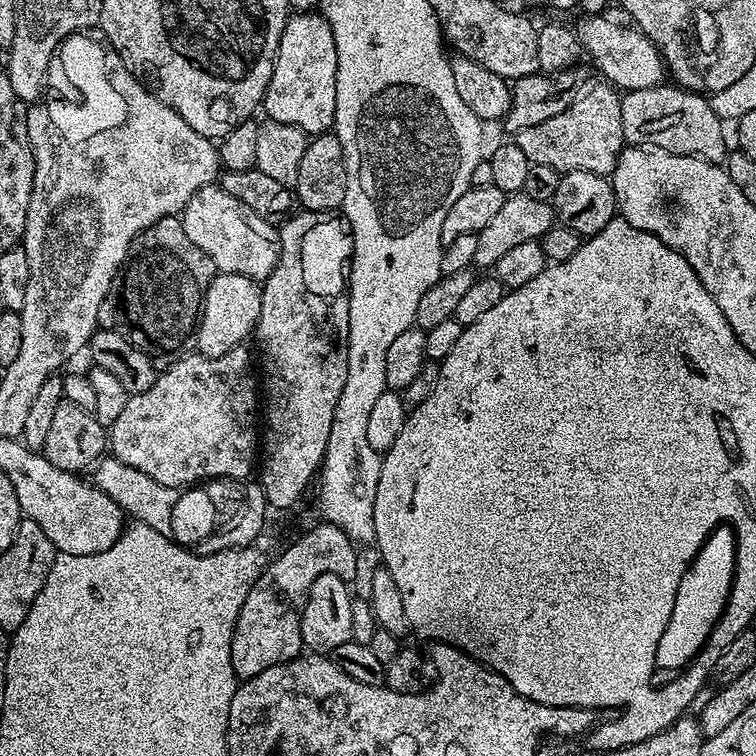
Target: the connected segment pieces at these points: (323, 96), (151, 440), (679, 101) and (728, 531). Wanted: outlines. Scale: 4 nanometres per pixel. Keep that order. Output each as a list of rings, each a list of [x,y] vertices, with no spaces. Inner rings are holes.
[[[319,11],[296,12],[289,15],[282,30],[280,49],[276,51],[276,61],[268,89],[262,105],[263,115],[274,122],[294,126],[309,137],[327,133],[336,122],[336,75],[338,74],[338,50],[334,46],[334,34],[328,19]]]
[[[241,346],[221,356],[191,354],[176,358],[181,360],[173,359],[173,364],[157,375],[150,390],[129,395],[122,414],[118,414],[118,422],[114,422],[110,429],[111,455],[126,466],[134,466],[134,470],[142,470],[142,474],[150,474],[154,482],[162,482],[162,486],[177,490],[220,477],[234,480],[251,477],[254,472],[252,459],[256,456],[256,460],[258,456],[258,380],[252,377],[252,356],[246,349]]]
[[[657,86],[623,93],[622,130],[628,144],[653,144],[679,156],[699,156],[701,160],[720,162],[725,159],[725,125],[699,92],[679,86]]]
[[[720,525],[707,538],[692,561],[675,595],[674,610],[655,651],[657,669],[676,672],[688,666],[707,645],[728,598],[736,570],[736,533],[731,525]]]

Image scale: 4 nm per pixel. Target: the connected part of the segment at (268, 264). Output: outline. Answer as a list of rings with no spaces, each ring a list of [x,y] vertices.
[[[215,183],[199,188],[188,200],[182,213],[186,235],[190,242],[214,262],[217,273],[242,274],[262,282],[274,270],[280,257],[280,233],[277,225],[258,218],[246,202],[238,202],[234,194],[226,194]]]

